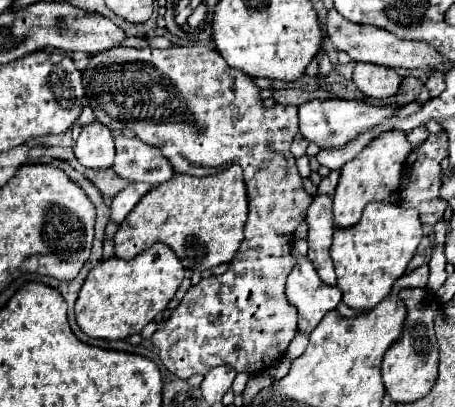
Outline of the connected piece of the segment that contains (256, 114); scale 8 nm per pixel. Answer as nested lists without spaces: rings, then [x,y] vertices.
[[[173,44],[171,48],[167,50],[157,50],[157,48],[135,48],[135,62],[117,62],[115,58],[111,58],[109,52],[101,52],[97,56],[91,58],[91,64],[89,68],[83,72],[83,86],[85,86],[85,94],[87,94],[87,100],[89,100],[89,106],[93,108],[97,120],[101,124],[105,124],[109,130],[125,130],[125,128],[131,128],[137,138],[141,138],[145,144],[151,144],[151,146],[157,146],[165,158],[169,158],[169,164],[173,166],[175,174],[197,174],[197,176],[205,176],[207,170],[211,168],[219,168],[219,166],[227,166],[227,164],[239,164],[243,166],[243,176],[245,176],[245,186],[247,186],[247,198],[249,198],[249,218],[247,218],[247,224],[245,224],[245,240],[237,252],[237,256],[233,258],[233,262],[229,264],[227,272],[219,274],[219,276],[209,276],[209,278],[203,278],[197,286],[191,286],[189,292],[185,294],[185,298],[181,300],[181,304],[171,312],[171,318],[167,322],[159,322],[159,328],[157,332],[153,334],[153,344],[159,348],[159,358],[161,362],[165,364],[165,368],[173,374],[177,374],[179,378],[187,380],[189,376],[193,374],[207,374],[211,368],[215,366],[221,366],[221,364],[227,364],[227,366],[233,366],[237,372],[247,372],[247,374],[255,374],[259,370],[265,370],[269,368],[271,364],[275,364],[279,358],[283,358],[289,342],[295,338],[297,334],[297,310],[293,304],[287,302],[287,298],[283,298],[283,288],[285,288],[285,280],[289,276],[289,272],[293,270],[295,266],[295,258],[291,256],[291,242],[293,242],[293,234],[297,230],[297,226],[305,220],[305,210],[309,208],[309,202],[313,200],[311,194],[305,192],[303,188],[303,180],[297,172],[297,166],[295,166],[295,158],[289,150],[295,134],[299,132],[299,124],[297,124],[297,108],[295,106],[281,106],[281,104],[275,104],[273,108],[265,108],[263,106],[263,100],[259,98],[259,88],[253,84],[253,80],[249,76],[245,76],[243,72],[231,68],[217,50],[209,50],[207,46],[203,44],[195,44],[195,46],[177,46]]]

